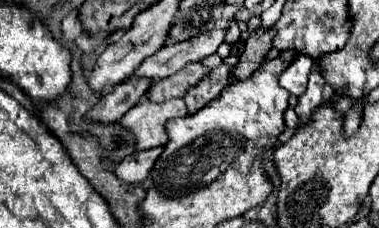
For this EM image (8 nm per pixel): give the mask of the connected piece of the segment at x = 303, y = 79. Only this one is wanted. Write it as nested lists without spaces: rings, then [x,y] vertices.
[[[297,53],[295,59],[293,59],[293,63],[283,71],[279,83],[291,95],[299,97],[299,95],[303,95],[303,91],[307,87],[307,77],[309,77],[311,69],[313,69],[313,59],[307,57],[307,55],[303,55],[303,53]]]

